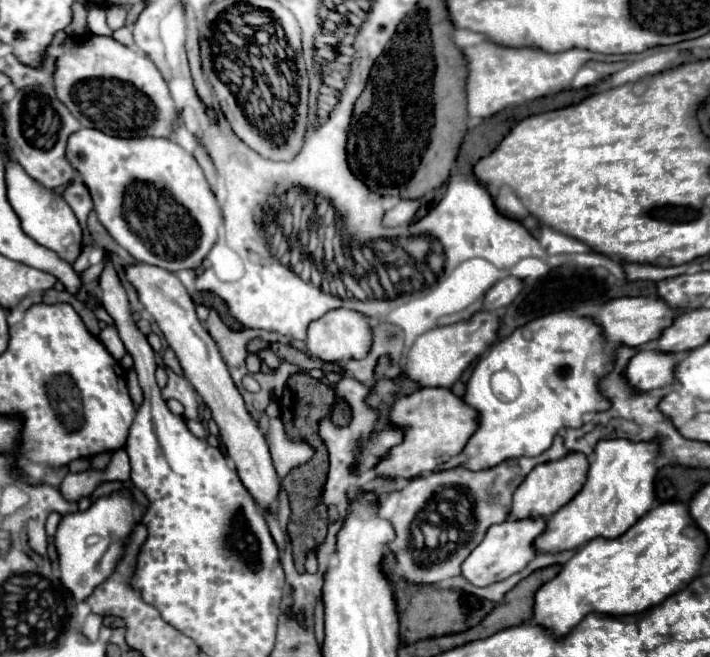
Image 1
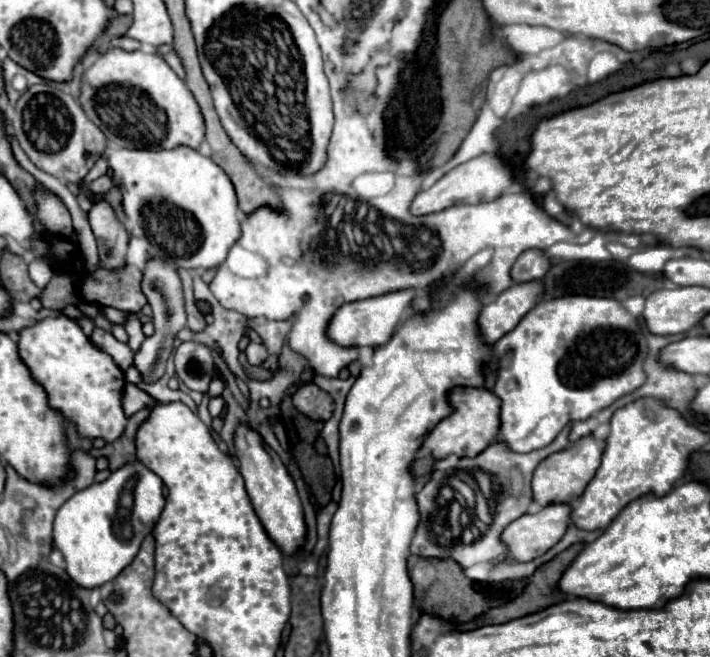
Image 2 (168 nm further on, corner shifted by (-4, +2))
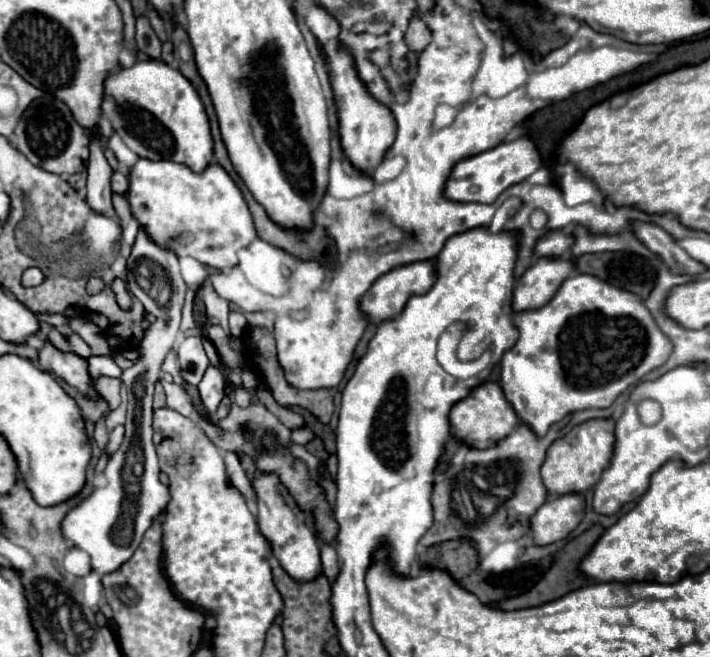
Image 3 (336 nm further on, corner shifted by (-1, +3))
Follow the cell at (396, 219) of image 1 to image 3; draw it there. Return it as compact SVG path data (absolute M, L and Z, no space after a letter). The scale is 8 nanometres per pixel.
M518 138L518 140L502 142L492 150L486 150L482 154L476 154L472 158L458 162L446 182L444 196L454 202L492 204L508 186L526 180L540 166L542 166L542 158L532 138Z

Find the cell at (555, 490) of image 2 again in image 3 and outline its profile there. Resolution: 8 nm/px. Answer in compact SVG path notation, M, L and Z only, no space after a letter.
M592 418L574 426L564 438L552 442L542 466L542 480L550 494L586 492L602 476L602 468L610 464L610 452L614 452L614 420Z

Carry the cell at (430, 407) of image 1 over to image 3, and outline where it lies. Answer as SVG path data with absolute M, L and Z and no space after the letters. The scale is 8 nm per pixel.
M484 382L484 384L476 386L466 398L462 398L458 404L454 404L454 408L450 412L450 424L454 428L454 434L472 448L494 446L498 440L506 438L512 432L516 422L518 422L518 416L516 416L514 408L510 408L510 402L504 398L504 392L502 392L500 384L496 384L496 382Z

